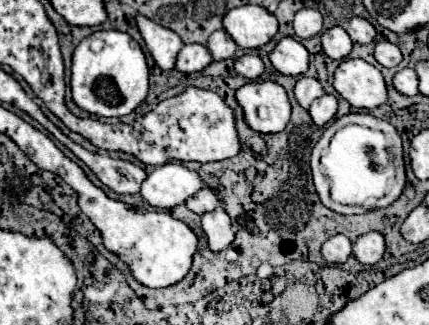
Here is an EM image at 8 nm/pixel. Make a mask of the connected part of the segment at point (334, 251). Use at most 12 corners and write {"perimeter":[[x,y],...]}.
{"perimeter":[[342,234],[322,244],[328,264],[344,264],[352,244]]}

